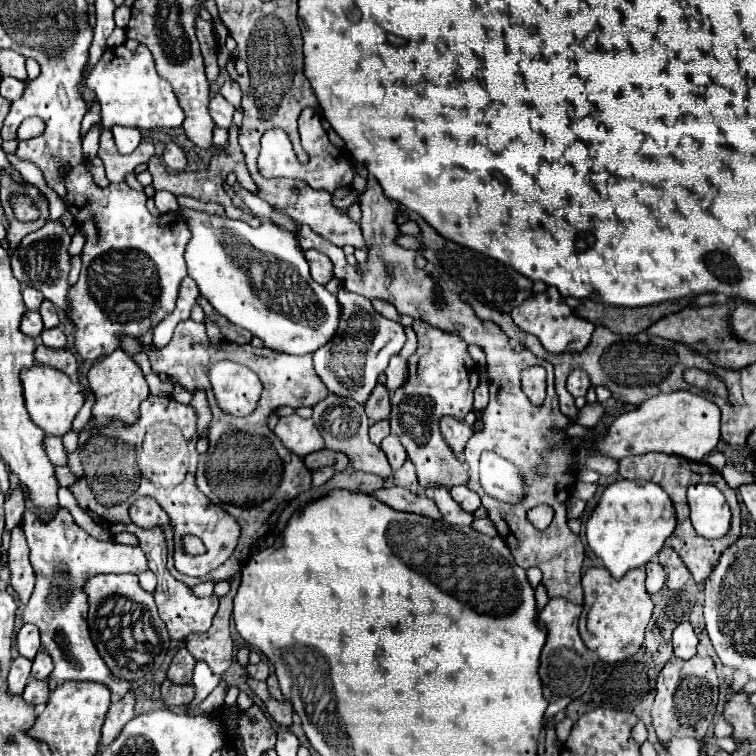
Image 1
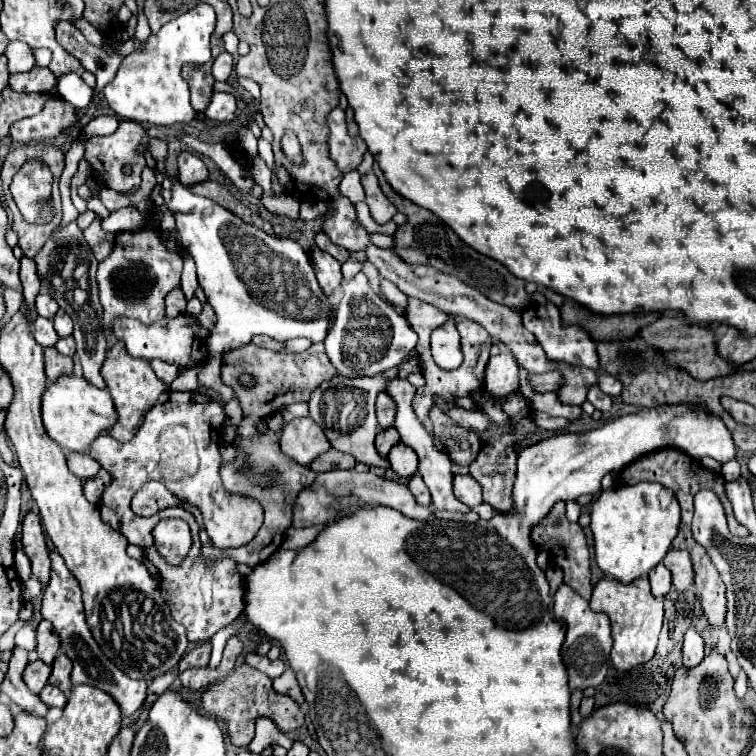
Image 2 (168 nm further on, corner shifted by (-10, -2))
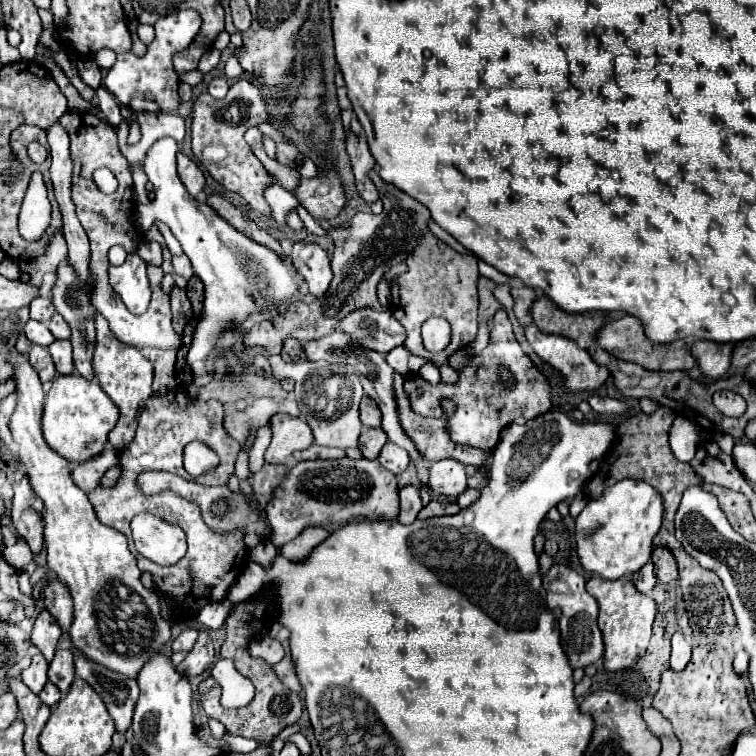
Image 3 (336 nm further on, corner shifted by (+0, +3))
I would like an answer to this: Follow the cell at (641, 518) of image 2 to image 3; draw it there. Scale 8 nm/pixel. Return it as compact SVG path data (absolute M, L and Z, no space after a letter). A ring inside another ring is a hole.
M624 479L606 491L598 499L590 499L584 511L576 517L576 553L580 565L588 573L596 573L604 579L620 579L626 573L636 573L650 561L652 539L660 531L664 515L662 495L638 479Z

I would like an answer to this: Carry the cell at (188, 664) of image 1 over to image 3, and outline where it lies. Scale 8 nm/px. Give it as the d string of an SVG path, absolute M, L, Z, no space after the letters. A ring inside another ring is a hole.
M186 627L186 629L172 641L172 651L174 651L174 653L178 653L178 651L188 653L188 651L194 647L196 641L198 641L198 629Z

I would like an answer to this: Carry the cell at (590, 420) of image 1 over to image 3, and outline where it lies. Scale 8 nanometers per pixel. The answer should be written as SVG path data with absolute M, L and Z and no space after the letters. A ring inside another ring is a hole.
M504 309L496 311L492 319L490 343L480 353L470 357L470 363L458 371L460 381L456 385L430 385L420 375L404 377L404 391L410 395L412 407L416 413L424 417L442 417L442 399L450 399L456 403L456 413L448 417L448 431L450 437L460 445L480 447L480 449L494 449L500 437L500 431L510 425L516 417L534 419L544 415L552 409L552 387L548 379L536 369L530 357L522 351L520 343L512 333L512 325ZM498 367L510 367L514 371L514 391L494 391L494 371Z

